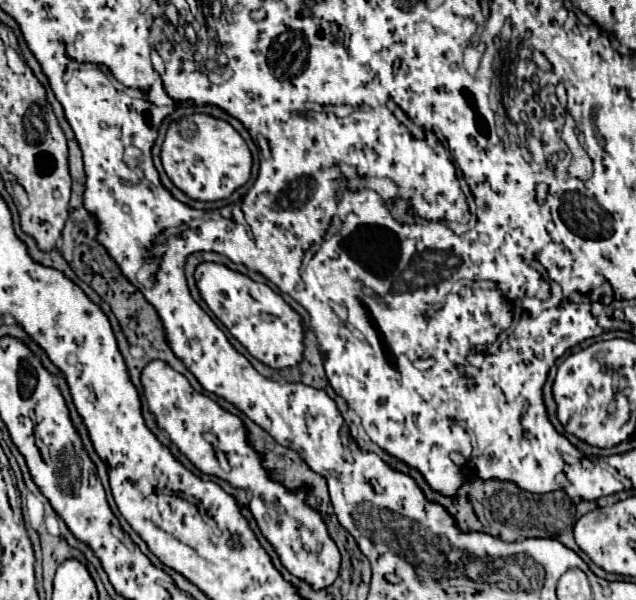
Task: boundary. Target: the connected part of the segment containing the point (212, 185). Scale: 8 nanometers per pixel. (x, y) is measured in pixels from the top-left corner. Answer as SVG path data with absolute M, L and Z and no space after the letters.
M191 114L169 126L161 148L161 162L171 182L187 196L203 202L223 200L251 176L251 152L237 130L207 114Z

